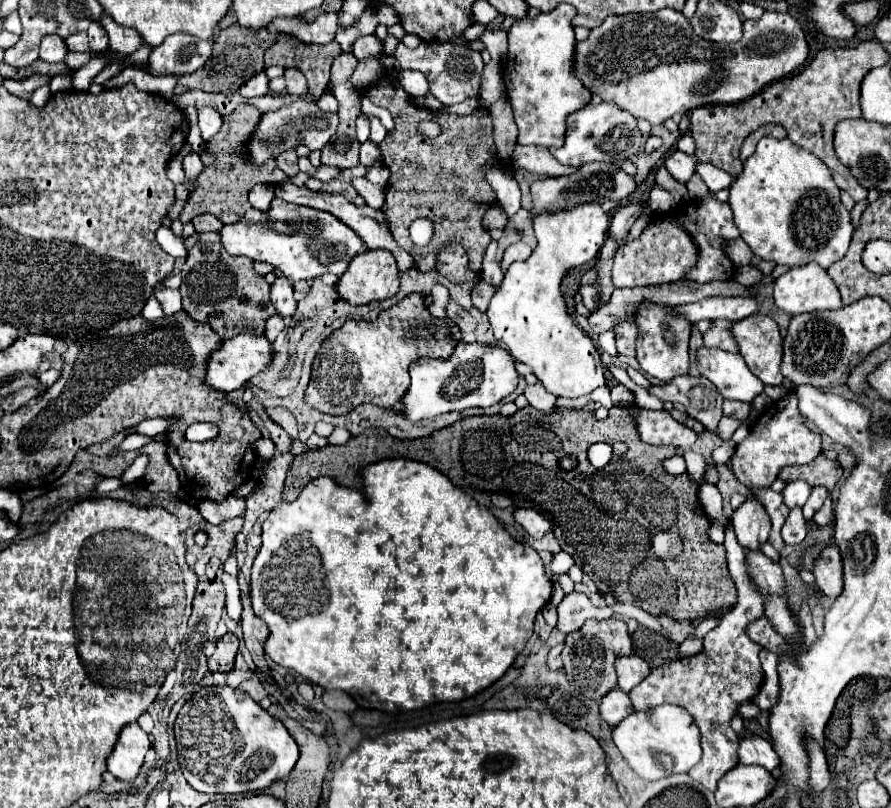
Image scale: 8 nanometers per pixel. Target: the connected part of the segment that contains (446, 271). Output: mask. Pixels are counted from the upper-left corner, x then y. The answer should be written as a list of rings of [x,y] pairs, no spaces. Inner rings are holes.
[[[448,245],[448,249],[442,249],[438,255],[436,269],[442,275],[448,275],[448,279],[454,283],[470,281],[478,275],[468,269],[468,255],[460,245]]]

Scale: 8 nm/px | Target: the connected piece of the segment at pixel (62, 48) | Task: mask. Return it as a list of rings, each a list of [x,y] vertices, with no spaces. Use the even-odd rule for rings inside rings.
[[[44,37],[40,45],[40,59],[48,63],[60,63],[68,55],[68,47],[64,45],[64,39],[60,37]]]

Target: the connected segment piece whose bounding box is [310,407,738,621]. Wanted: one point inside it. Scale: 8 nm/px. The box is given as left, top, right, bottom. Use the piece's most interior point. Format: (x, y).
(639, 532)

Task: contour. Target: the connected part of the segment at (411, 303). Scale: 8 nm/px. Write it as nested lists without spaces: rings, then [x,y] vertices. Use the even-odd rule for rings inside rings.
[[[410,293],[374,321],[346,321],[322,341],[304,401],[328,415],[346,415],[362,403],[392,409],[408,391],[408,365],[412,361],[420,357],[448,359],[454,353],[456,341],[448,337],[448,329],[452,329],[452,319],[432,317],[420,293]]]

